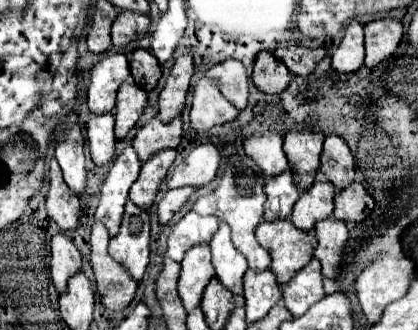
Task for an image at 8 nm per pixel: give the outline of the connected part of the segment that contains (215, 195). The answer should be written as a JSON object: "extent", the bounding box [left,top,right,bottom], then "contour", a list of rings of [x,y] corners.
{"extent":[194,155,270,271],"contour":[[[232,155],[224,175],[220,177],[220,185],[210,195],[200,197],[194,203],[194,211],[198,215],[214,215],[220,221],[228,223],[232,229],[232,243],[246,257],[248,267],[254,271],[264,271],[270,267],[270,255],[262,245],[258,245],[256,235],[254,235],[264,215],[264,201],[266,201],[264,177],[260,169],[256,169],[256,163],[246,155]]]}

